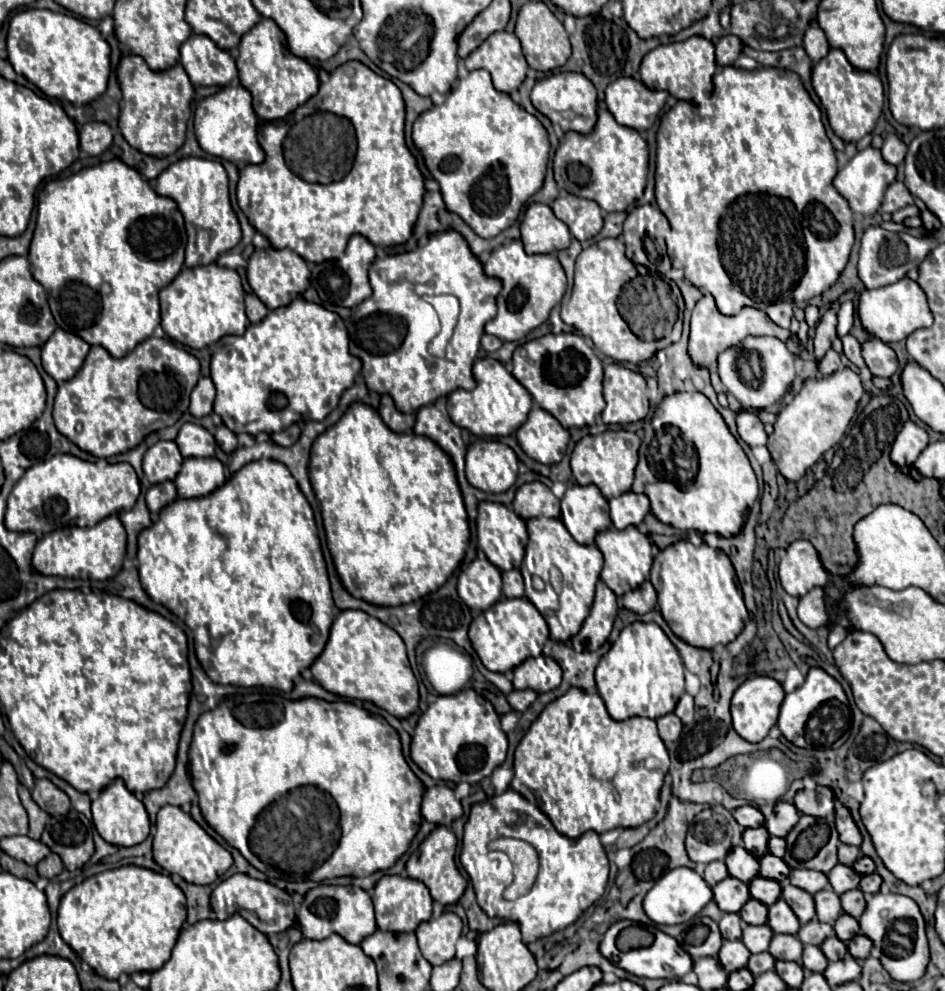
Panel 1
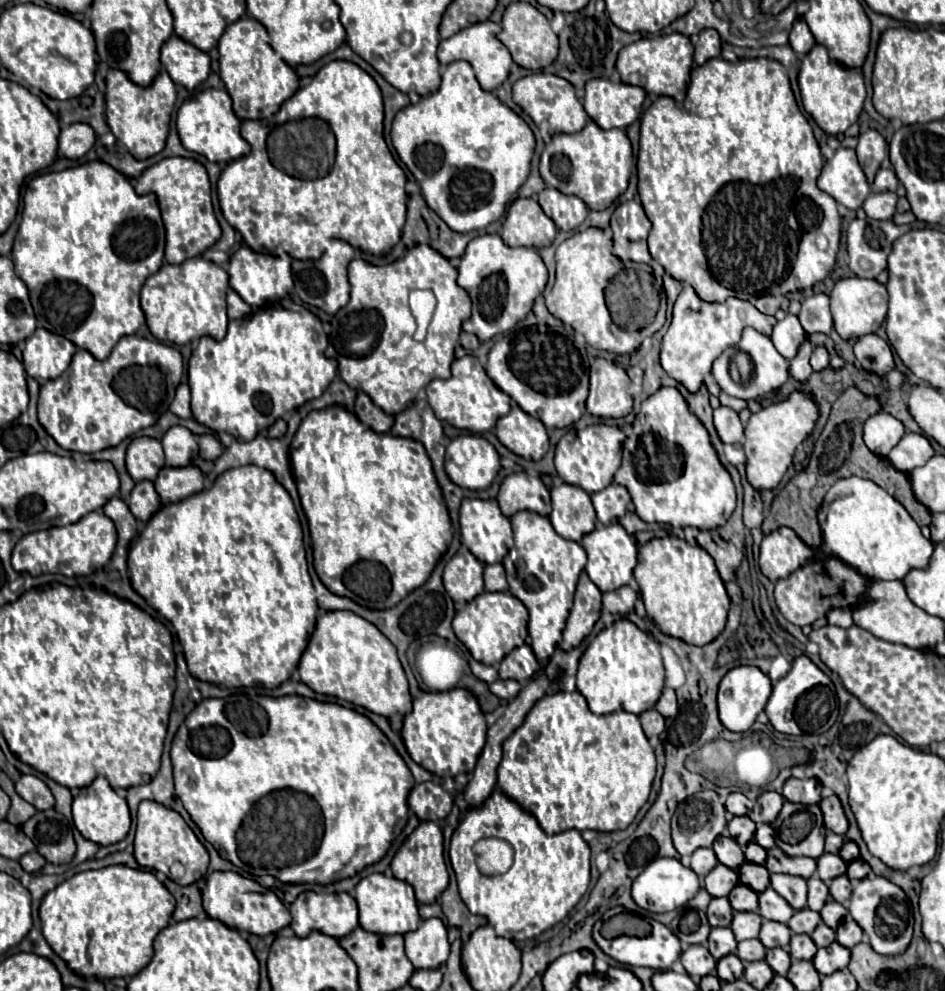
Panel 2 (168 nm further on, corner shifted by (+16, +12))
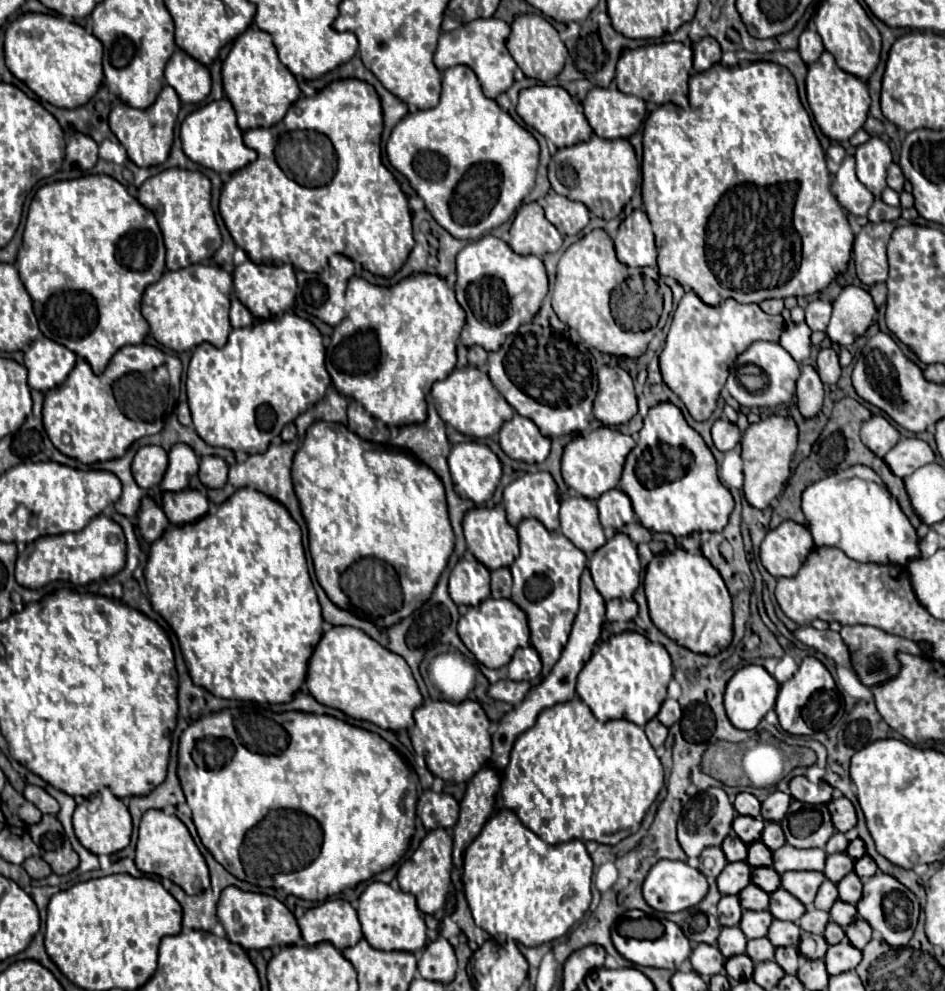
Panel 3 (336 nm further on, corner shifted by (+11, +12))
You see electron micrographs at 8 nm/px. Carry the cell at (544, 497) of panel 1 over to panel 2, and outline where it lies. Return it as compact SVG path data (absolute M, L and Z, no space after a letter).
M516 472L504 478L500 492L498 492L498 504L504 516L512 516L518 510L532 510L542 516L548 516L550 512L550 492L540 482L540 478L528 472Z

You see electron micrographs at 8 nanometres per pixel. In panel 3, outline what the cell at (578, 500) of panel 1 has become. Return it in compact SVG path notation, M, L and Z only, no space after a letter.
M583 496L561 500L561 534L585 554L593 554L601 548L605 544L605 534L595 502Z

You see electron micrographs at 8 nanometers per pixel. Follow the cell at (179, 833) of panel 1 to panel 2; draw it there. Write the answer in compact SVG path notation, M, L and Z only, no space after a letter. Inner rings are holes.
M142 800L138 806L138 824L136 824L136 840L134 840L134 856L140 866L150 870L160 870L168 878L176 880L182 886L194 884L206 876L208 870L208 850L204 844L196 838L192 828L184 822L184 818L174 812L172 808L166 808L160 802L154 800ZM174 864L180 864L184 868L182 874L174 874Z

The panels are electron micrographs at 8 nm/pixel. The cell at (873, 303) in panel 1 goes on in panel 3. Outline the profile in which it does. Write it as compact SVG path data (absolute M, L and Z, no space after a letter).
M847 286L833 302L833 314L827 324L827 338L833 344L849 346L873 324L875 304L869 292L857 286Z

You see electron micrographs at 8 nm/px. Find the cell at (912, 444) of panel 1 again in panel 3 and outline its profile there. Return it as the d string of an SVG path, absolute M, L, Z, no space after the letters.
M873 416L863 424L863 444L883 458L897 442L899 442L899 432L883 418L883 416Z

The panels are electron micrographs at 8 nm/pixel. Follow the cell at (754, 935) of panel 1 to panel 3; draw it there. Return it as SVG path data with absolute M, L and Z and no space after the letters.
M743 910L743 918L739 928L747 938L763 938L767 936L767 930L773 922L773 916L769 910L763 912L753 912L753 910Z

